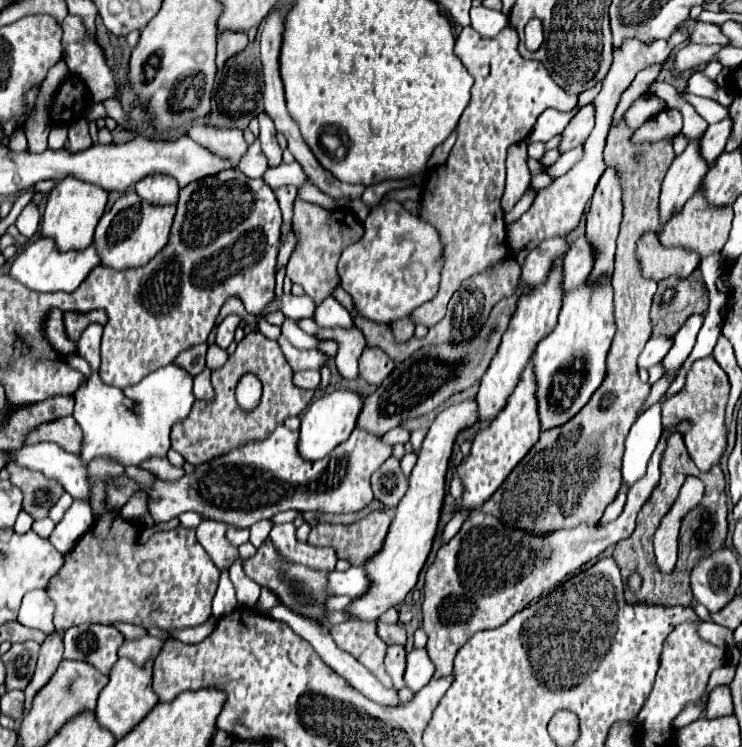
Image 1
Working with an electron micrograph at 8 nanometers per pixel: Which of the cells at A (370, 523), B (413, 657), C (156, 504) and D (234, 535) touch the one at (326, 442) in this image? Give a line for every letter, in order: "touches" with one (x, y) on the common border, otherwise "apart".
A: apart
B: apart
C: touches (319, 458)
D: apart

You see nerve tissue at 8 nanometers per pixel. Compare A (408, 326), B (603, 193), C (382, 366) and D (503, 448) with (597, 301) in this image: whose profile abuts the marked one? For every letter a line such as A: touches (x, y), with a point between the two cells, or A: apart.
A: apart
B: touches (598, 277)
C: apart
D: touches (536, 395)

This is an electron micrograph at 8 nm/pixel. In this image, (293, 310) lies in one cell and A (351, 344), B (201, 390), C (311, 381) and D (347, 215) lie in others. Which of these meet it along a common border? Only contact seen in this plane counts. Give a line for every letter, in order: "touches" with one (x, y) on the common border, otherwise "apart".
A: touches (305, 317)
B: apart
C: apart
D: touches (311, 298)

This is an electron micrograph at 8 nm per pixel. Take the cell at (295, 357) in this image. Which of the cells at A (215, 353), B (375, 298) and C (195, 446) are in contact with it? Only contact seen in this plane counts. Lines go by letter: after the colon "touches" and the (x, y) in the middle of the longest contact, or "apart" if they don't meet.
A: apart
B: apart
C: touches (284, 356)

